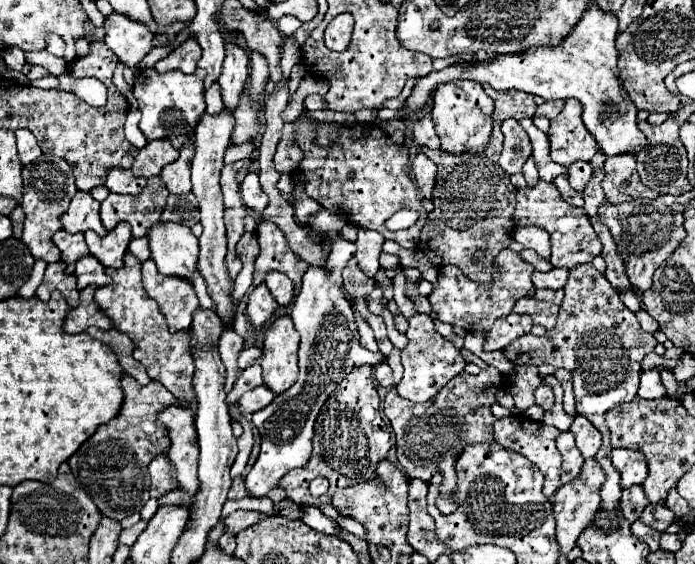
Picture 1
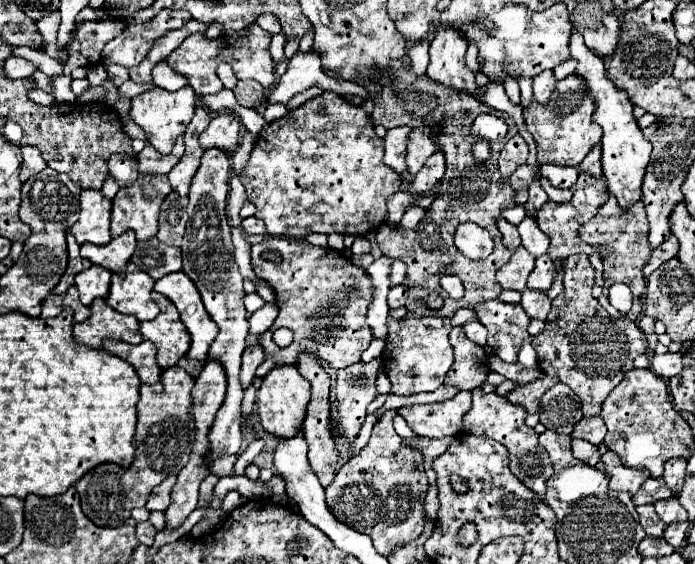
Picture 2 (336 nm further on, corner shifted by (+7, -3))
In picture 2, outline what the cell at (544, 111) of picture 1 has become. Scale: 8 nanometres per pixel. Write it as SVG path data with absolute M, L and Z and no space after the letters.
M545 70L541 74L537 74L537 78L533 78L533 94L535 94L535 102L539 104L547 104L551 98L551 92L555 90L555 76L551 70Z

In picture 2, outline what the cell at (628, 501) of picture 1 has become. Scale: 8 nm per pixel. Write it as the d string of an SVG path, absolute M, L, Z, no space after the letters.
M647 478L643 484L641 484L641 490L637 490L633 494L633 504L635 506L641 506L641 504L653 504L657 500L663 500L663 498L671 498L675 496L663 482L663 478Z

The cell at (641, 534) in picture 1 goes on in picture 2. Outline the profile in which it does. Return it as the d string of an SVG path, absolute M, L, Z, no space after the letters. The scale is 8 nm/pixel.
M647 504L647 506L637 506L637 512L641 516L641 526L645 530L647 536L661 536L663 530L665 530L665 524L659 520L659 516L655 514L655 508L653 504Z

